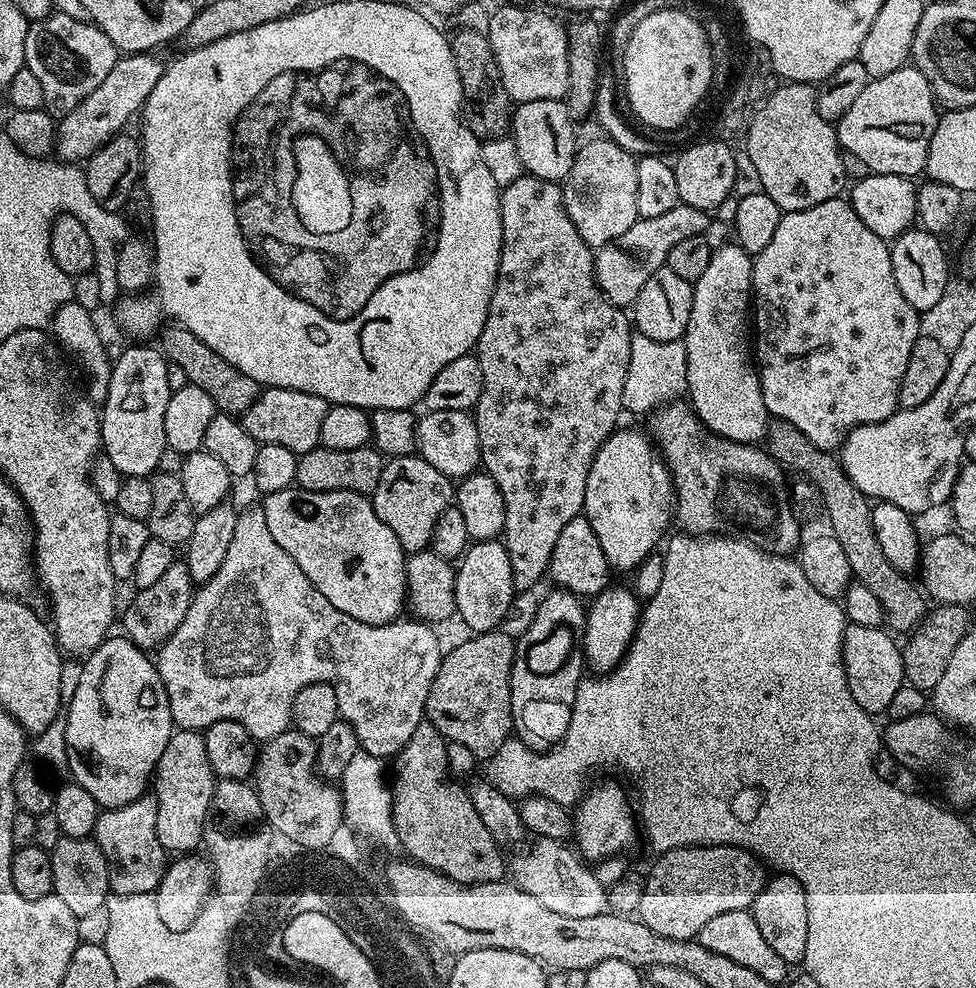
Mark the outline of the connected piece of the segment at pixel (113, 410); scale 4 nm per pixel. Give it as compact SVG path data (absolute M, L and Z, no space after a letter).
M159 347L153 348L128 348L120 357L115 357L108 393L100 412L100 442L103 455L108 455L108 460L120 471L121 477L147 476L151 477L160 467L160 459L166 442L166 402L170 402L173 392L166 382L168 361Z

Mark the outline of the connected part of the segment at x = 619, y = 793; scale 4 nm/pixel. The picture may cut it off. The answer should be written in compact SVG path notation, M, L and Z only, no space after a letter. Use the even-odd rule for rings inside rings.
M600 784L597 788L589 787L581 795L572 816L571 835L576 836L574 848L585 861L601 860L607 862L619 857L636 840L638 820L634 808L628 805L624 792L616 784ZM589 791L589 792L588 792ZM576 811L576 812L575 812Z

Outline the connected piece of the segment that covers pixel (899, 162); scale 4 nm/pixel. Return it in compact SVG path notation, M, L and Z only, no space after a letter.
M905 66L894 70L885 76L878 76L869 79L866 90L846 114L835 125L836 137L840 140L840 147L844 152L854 154L866 162L869 173L898 174L916 178L916 175L923 173L926 169L926 158L930 150L930 138L934 138L934 130L938 119L938 101L932 95L930 82L914 66Z

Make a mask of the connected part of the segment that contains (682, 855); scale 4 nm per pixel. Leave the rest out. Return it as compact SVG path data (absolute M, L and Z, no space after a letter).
M696 844L693 848L675 848L659 853L655 859L648 872L649 880L642 884L638 918L650 926L654 934L667 940L695 940L710 918L718 918L718 914L730 914L730 910L739 908L751 909L754 898L758 898L766 883L765 865L751 852L729 844Z

